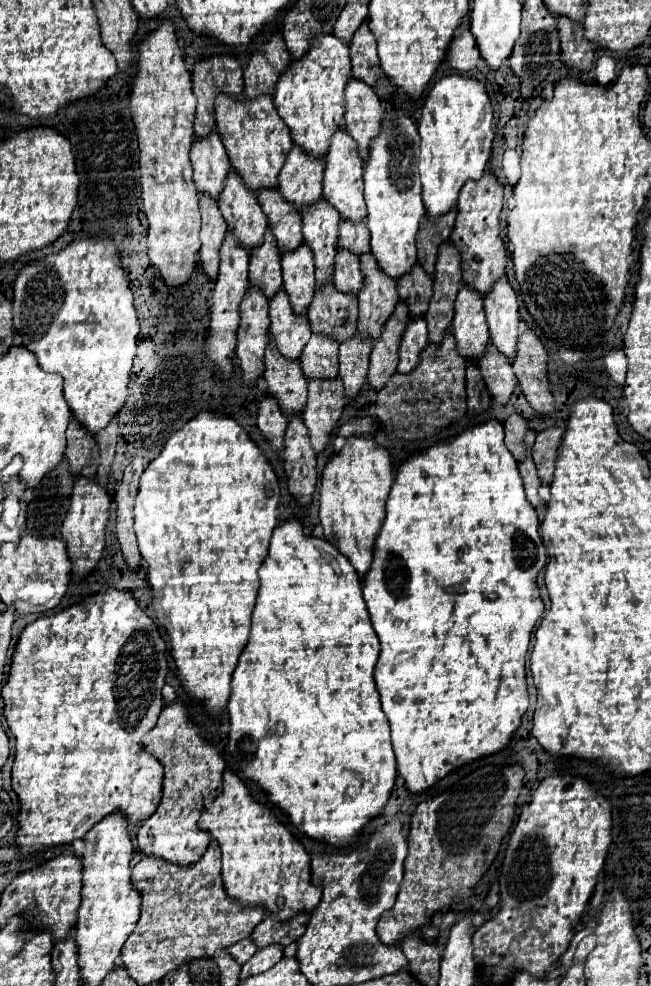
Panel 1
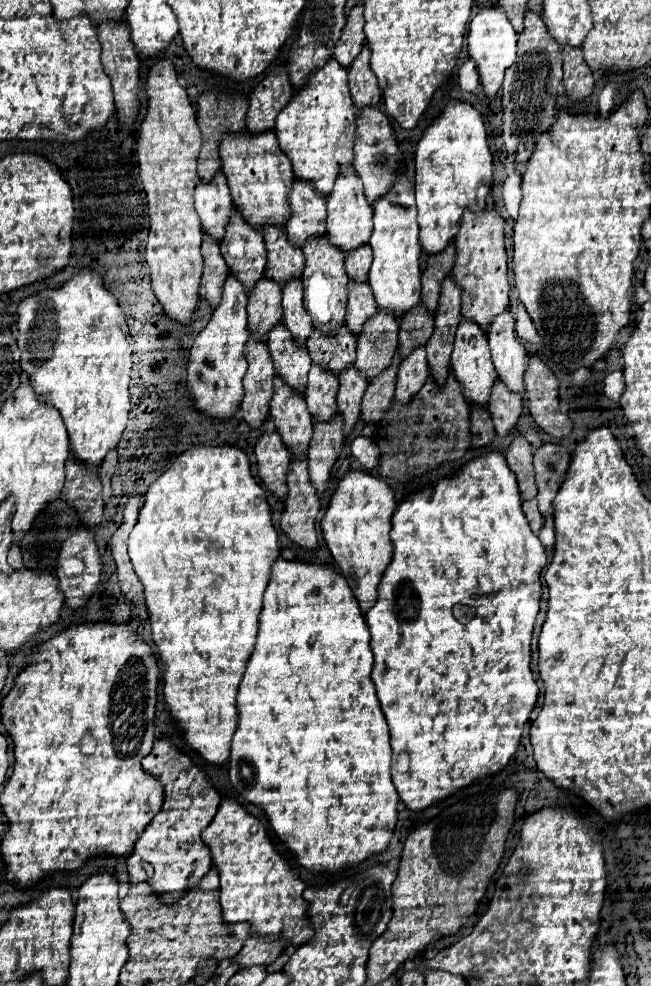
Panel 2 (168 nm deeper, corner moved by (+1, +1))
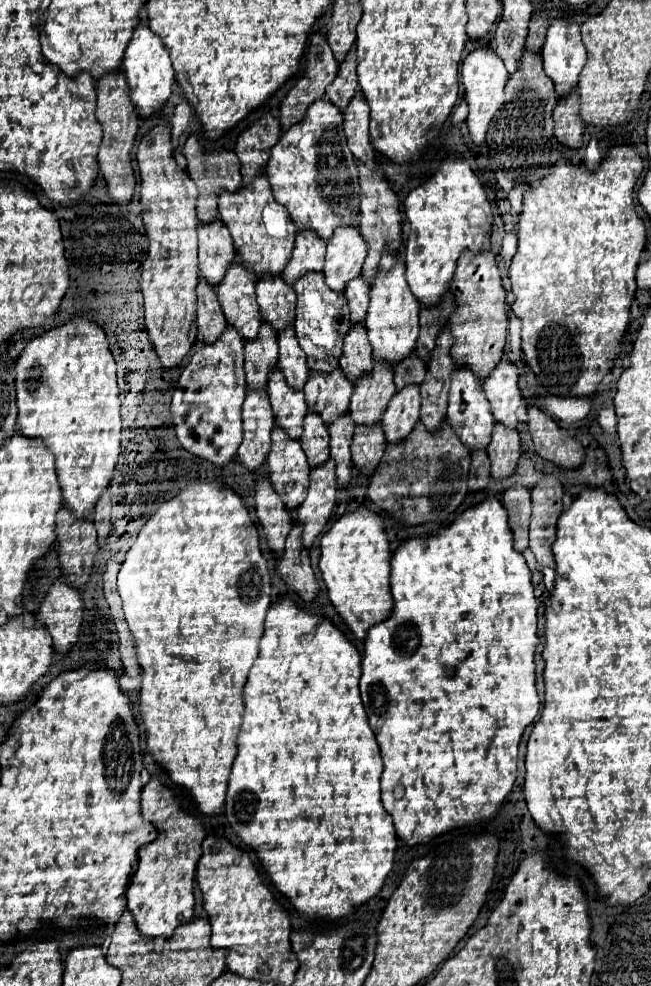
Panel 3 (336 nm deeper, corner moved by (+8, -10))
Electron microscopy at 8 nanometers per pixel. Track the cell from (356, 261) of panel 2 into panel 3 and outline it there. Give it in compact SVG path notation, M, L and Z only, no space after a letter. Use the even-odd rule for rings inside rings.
M356 277L354 281L348 283L346 287L346 299L348 299L348 307L350 307L350 323L364 323L366 319L366 309L368 309L368 283L362 281L362 277Z

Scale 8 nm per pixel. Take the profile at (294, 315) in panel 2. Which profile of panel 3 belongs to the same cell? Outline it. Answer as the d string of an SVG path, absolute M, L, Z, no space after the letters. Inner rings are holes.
M288 327L278 335L278 345L280 345L278 367L280 371L284 371L284 379L288 379L290 387L302 391L304 379L308 379L308 365L306 365L306 355L298 345L294 327Z

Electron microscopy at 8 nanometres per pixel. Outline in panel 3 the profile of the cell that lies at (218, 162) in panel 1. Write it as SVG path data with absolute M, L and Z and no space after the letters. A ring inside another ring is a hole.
M222 221L210 225L198 225L198 277L204 279L210 287L218 287L234 261L236 251L232 237Z

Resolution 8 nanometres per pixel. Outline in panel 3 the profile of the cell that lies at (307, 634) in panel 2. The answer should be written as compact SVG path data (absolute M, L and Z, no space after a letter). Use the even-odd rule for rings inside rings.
M282 599L268 609L266 631L260 641L260 655L250 669L248 683L244 687L244 721L238 735L238 755L232 765L228 795L226 795L226 819L232 825L234 833L256 853L260 867L272 881L272 885L288 899L292 909L306 919L324 919L324 921L340 921L348 917L358 905L370 901L384 887L384 879L392 871L394 853L398 847L398 839L394 833L392 817L386 813L380 801L380 775L382 775L382 757L378 751L376 737L368 725L366 711L360 701L358 681L360 681L360 653L346 639L342 631L338 631L330 621L320 615L310 615L310 611L300 609L294 601Z

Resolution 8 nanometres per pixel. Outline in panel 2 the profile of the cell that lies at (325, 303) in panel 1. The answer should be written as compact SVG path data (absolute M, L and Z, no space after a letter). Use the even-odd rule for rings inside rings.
M341 324L335 334L321 334L317 332L317 328L313 328L305 344L311 354L311 360L321 364L323 368L329 368L335 374L355 364L357 342L347 324Z

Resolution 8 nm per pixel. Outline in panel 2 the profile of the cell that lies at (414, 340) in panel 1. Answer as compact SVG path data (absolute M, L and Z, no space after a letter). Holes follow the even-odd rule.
M425 346L415 348L407 358L403 358L399 366L395 398L411 400L419 392L419 388L425 384L427 376L429 376L429 366L427 366L427 356L425 356Z

